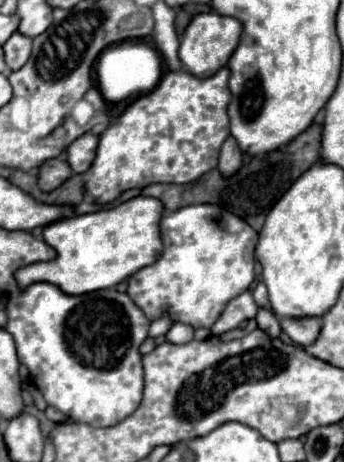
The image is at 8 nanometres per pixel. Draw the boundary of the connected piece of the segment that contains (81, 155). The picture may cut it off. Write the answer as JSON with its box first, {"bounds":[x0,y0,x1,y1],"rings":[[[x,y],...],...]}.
{"bounds":[66,133,98,173],"rings":[[[84,133],[66,149],[66,161],[74,173],[86,173],[96,157],[96,143],[98,137],[92,133]]]}

